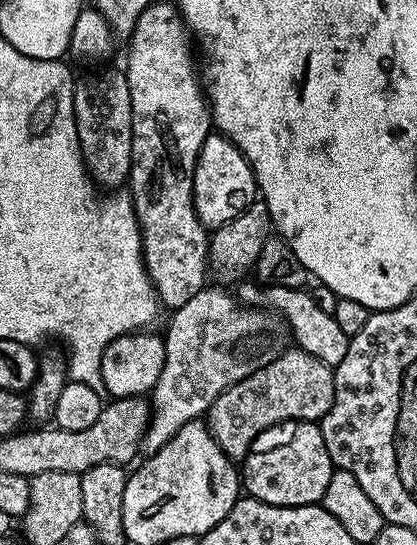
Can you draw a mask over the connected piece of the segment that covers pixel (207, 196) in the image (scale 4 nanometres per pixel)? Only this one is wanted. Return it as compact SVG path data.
M211 132L200 147L194 168L194 210L200 223L210 231L224 227L224 223L236 219L258 196L254 172L244 155L227 137Z

